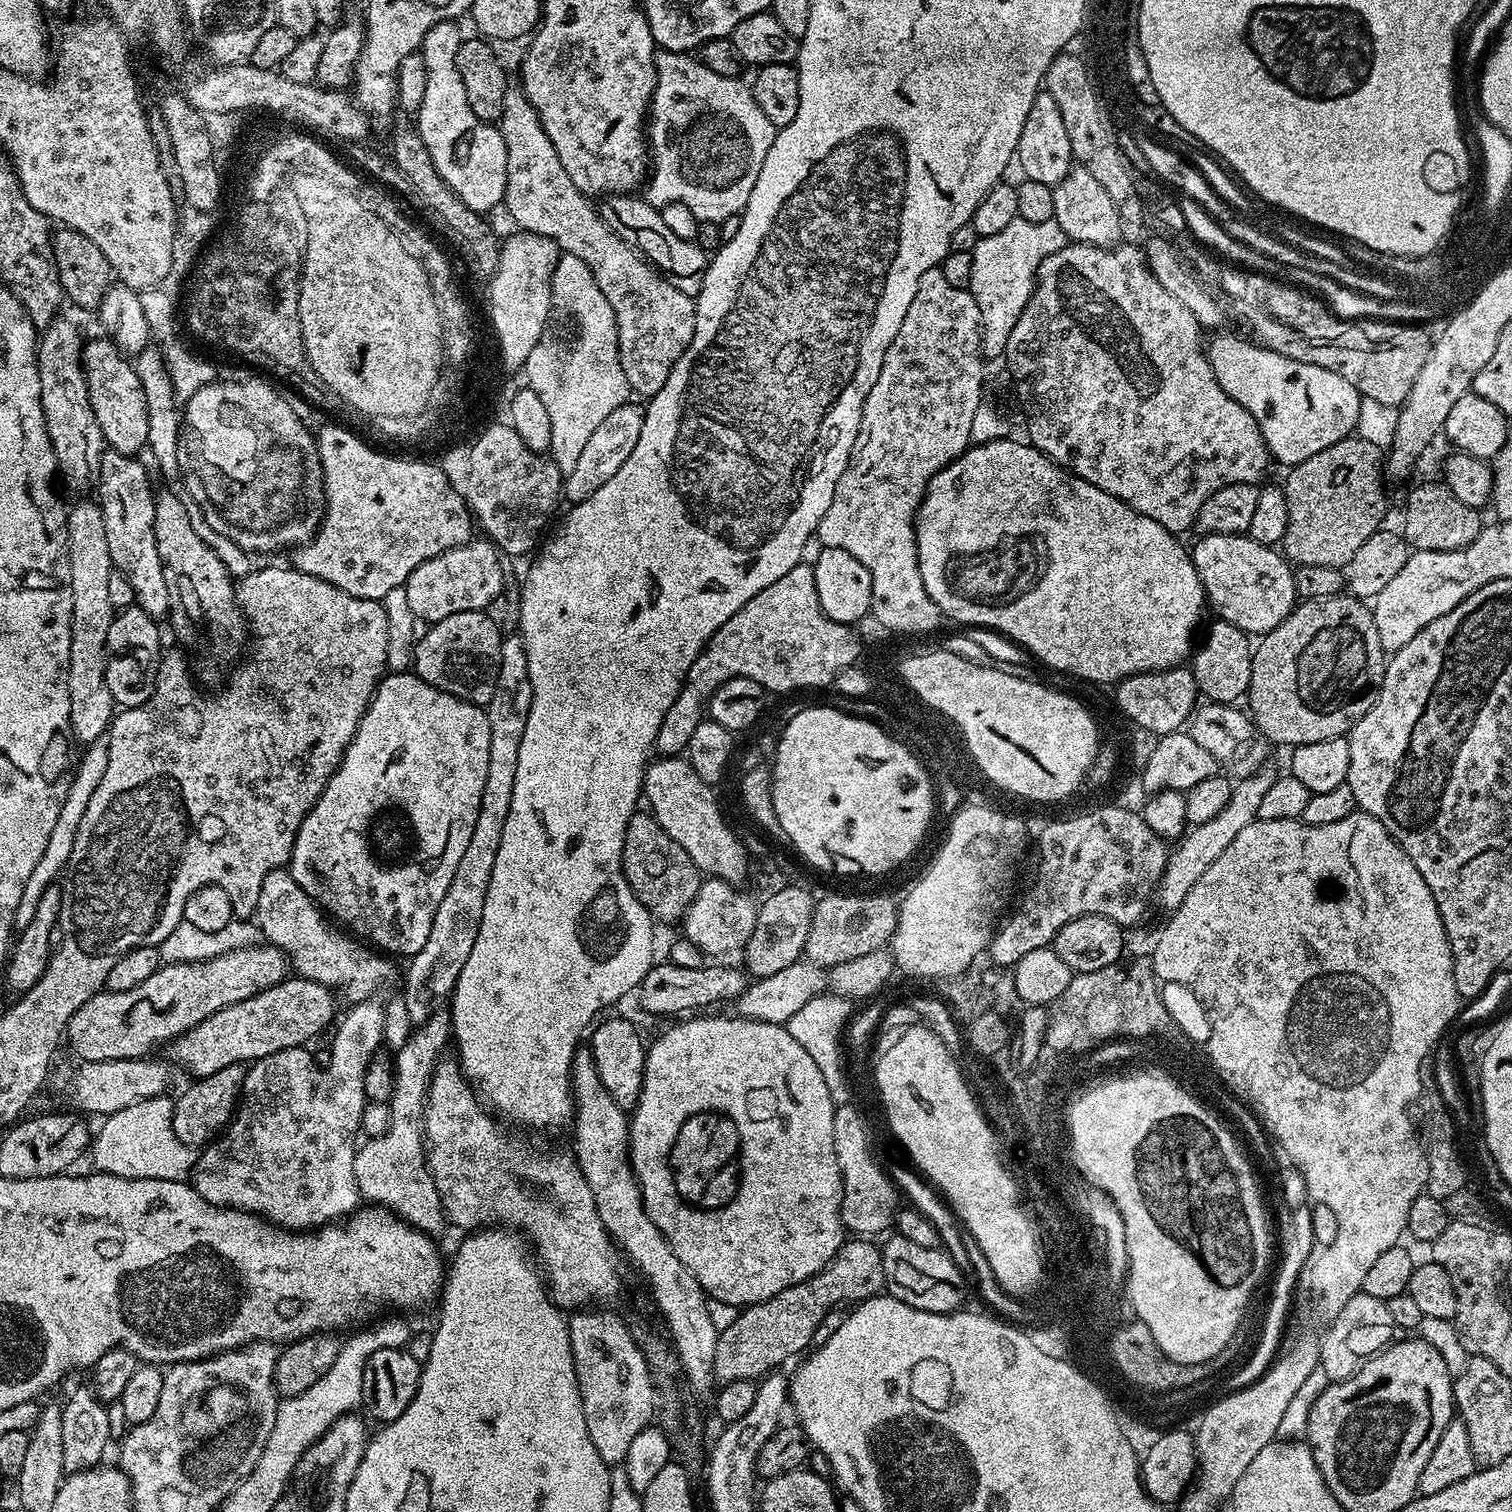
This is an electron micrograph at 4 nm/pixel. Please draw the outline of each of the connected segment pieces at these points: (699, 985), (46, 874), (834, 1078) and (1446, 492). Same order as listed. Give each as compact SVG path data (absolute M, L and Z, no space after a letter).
M671 962L660 963L653 963L652 969L648 971L638 989L641 1006L656 1016L676 1018L681 1014L692 1014L697 1010L709 1009L706 1007L718 1003L719 1000L735 1002L740 999L750 983L749 977L739 967L736 969L705 966L698 970L689 970L686 966L674 966Z
M104 765L84 766L75 771L70 790L67 791L66 801L62 804L61 813L54 822L53 833L46 842L46 850L42 854L42 858L38 858L38 863L34 866L30 879L26 882L26 887L22 890L22 902L18 902L18 910L16 911L15 927L21 929L30 923L30 918L34 918L34 909L38 906L38 902L42 898L42 894L46 894L46 890L51 884L57 883L58 877L68 867L68 859L70 858L70 850L74 850L73 838L77 834L77 828L81 824L82 815L86 812L90 802L90 797L94 792L98 783L101 782L102 774L105 773Z
M821 994L810 998L810 1002L806 1002L806 1006L798 1010L798 1014L791 1016L786 1025L788 1033L806 1049L806 1054L810 1054L810 1058L814 1058L818 1070L822 1070L822 1078L826 1078L826 1087L830 1089L830 1098L838 1106L849 1103L850 1100L848 1076L844 1073L846 1056L842 1051L842 1041L844 1029L848 1027L853 1011L854 1004L849 997Z
M1443 482L1420 484L1409 494L1408 501L1404 504L1402 535L1408 541L1409 549L1417 552L1458 550L1478 538L1482 527L1480 516L1481 513L1477 509L1454 498L1452 491Z

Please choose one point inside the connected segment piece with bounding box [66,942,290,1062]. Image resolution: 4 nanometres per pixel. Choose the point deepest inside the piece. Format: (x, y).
(128, 1025)

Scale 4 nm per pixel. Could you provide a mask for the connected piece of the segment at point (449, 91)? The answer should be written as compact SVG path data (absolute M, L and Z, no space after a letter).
M445 22L434 26L426 34L424 43L422 45L422 51L424 53L424 61L426 62L426 94L422 94L422 104L419 110L414 114L414 127L417 132L420 133L422 142L425 144L426 150L429 151L430 158L433 159L433 164L437 168L438 174L445 180L446 186L450 188L470 208L481 214L488 214L491 208L500 208L504 203L504 191L506 190L506 142L502 138L499 127L489 127L485 121L482 121L476 117L474 110L470 110L470 102L466 98L466 90L462 86L462 74L458 74L458 50L460 49L460 41L462 39L462 33L456 29L457 25L452 22Z

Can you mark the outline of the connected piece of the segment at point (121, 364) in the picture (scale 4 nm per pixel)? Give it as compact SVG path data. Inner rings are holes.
M101 339L92 340L89 344L87 341L82 348L84 381L88 384L90 406L94 410L94 418L98 418L105 445L118 454L136 456L145 451L148 442L146 399L142 384L135 373L133 361L110 339Z

